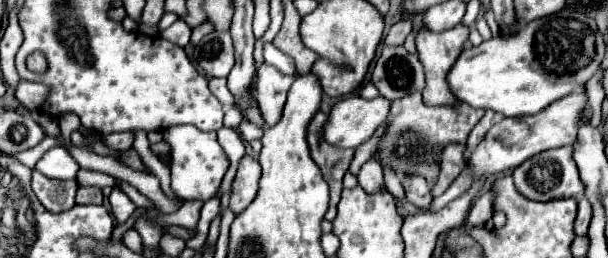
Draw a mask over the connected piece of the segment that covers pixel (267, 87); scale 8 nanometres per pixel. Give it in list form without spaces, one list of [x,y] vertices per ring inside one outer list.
[[[261,64],[257,72],[257,104],[265,126],[271,128],[279,122],[283,112],[283,102],[287,100],[287,90],[295,82],[295,76],[287,76],[269,64]]]

